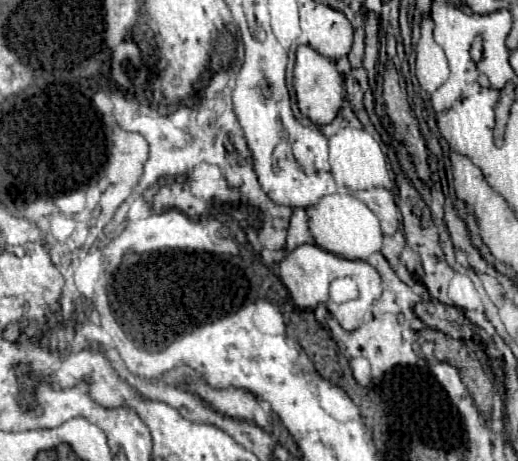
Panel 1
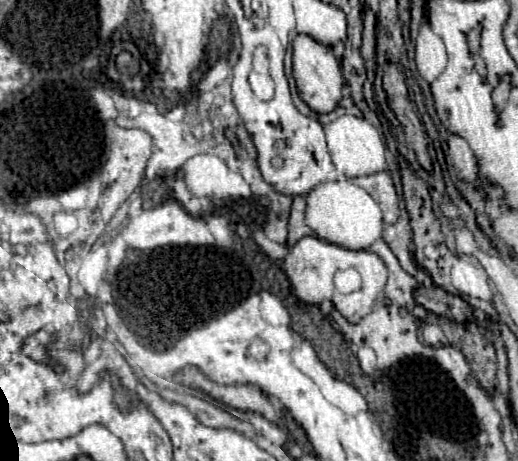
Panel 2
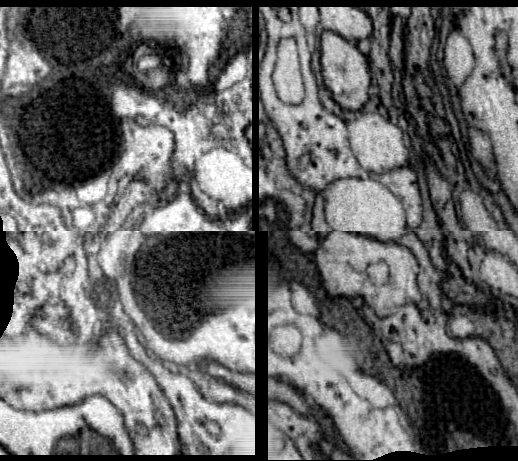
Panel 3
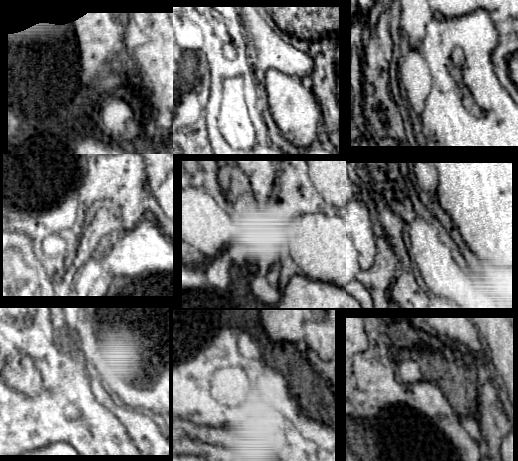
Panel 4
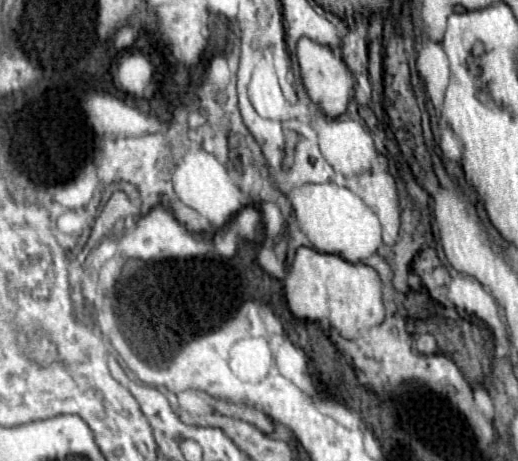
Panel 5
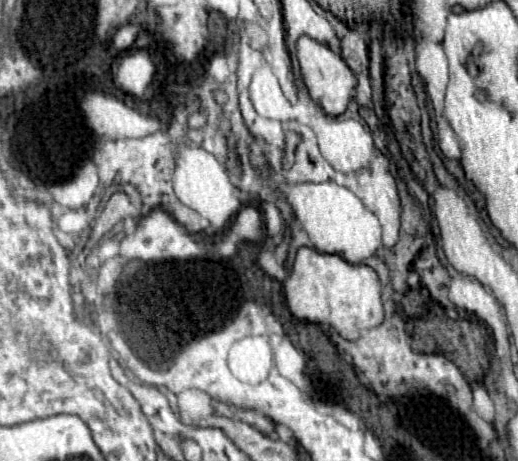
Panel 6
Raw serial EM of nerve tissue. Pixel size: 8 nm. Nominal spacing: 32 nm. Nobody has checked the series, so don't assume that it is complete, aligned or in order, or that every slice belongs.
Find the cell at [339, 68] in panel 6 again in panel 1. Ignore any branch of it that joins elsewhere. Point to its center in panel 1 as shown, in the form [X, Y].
[319, 87]

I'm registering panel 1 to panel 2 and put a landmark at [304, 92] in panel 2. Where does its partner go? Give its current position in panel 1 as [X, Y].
[306, 101]

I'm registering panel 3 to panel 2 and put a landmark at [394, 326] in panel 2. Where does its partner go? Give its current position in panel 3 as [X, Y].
[423, 319]

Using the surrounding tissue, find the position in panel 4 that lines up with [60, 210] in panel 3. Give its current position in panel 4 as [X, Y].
[28, 241]

